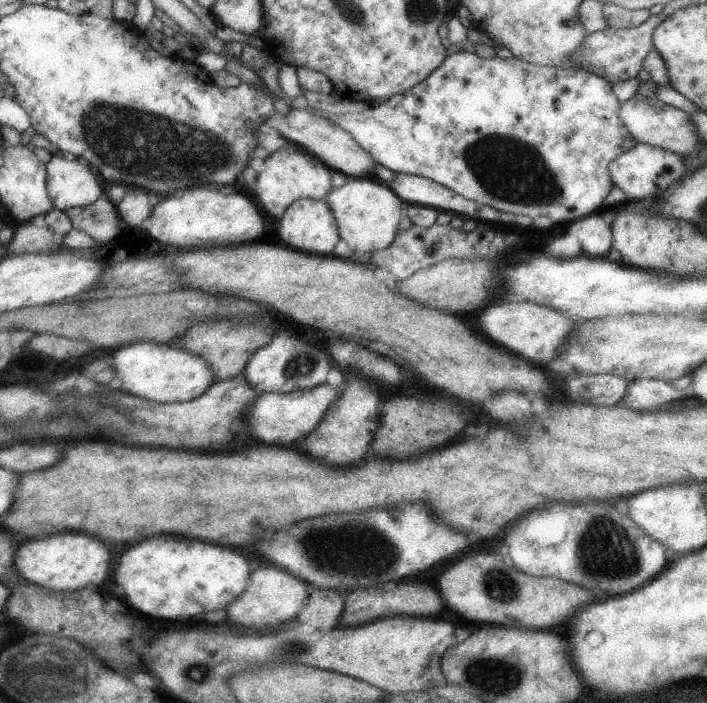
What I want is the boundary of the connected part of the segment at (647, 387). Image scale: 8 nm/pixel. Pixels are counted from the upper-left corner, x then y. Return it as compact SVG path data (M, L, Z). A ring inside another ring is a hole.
M642 379L629 382L625 395L619 404L624 406L629 406L633 410L653 410L662 404L667 402L673 402L673 400L679 400L683 396L689 396L688 394L683 394L683 392L688 392L688 390L675 390L672 386L671 381L663 381L658 379Z

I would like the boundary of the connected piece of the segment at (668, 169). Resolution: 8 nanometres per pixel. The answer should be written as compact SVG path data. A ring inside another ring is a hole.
M637 143L620 156L613 158L608 167L609 179L612 185L621 189L625 197L641 198L661 197L675 182L679 182L687 170L681 157L673 152L662 150L644 143Z

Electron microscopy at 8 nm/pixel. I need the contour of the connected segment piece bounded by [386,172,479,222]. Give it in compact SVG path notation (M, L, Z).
M395 172L388 188L407 204L419 204L437 211L457 215L463 219L478 220L477 204L424 177Z

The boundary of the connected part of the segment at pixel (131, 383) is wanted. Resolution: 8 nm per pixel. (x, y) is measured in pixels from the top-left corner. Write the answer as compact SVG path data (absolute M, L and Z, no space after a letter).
M137 342L119 348L112 353L114 372L121 379L121 392L128 393L155 403L183 403L198 398L211 384L217 382L212 369L199 357L185 351L180 345L168 346L168 343Z

